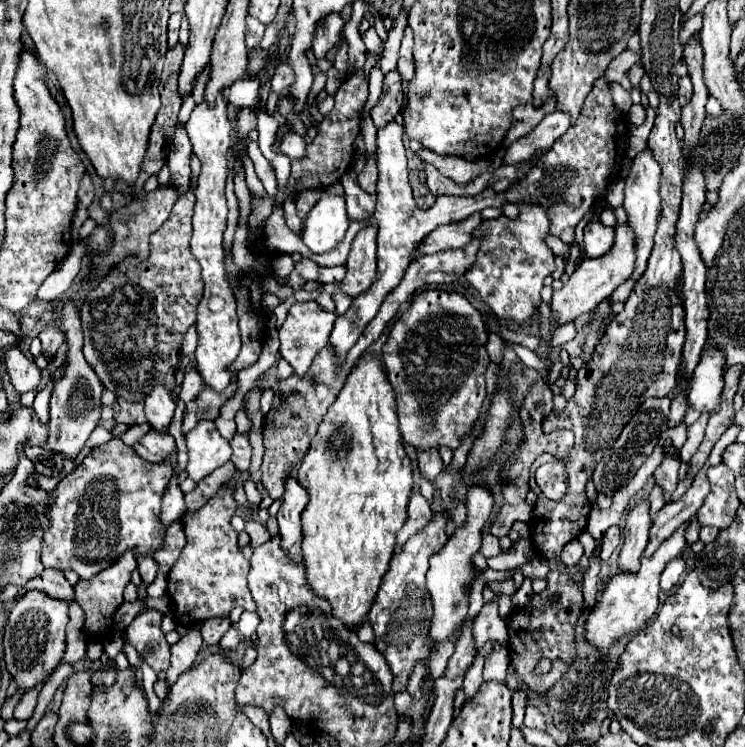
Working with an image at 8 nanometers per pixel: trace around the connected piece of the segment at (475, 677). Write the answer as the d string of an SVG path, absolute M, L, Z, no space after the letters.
M486 642L486 644L478 650L474 663L466 673L463 682L462 690L465 694L465 701L471 700L474 697L480 684L484 681L482 677L484 661L486 654L490 654L492 650L494 650L494 642Z

